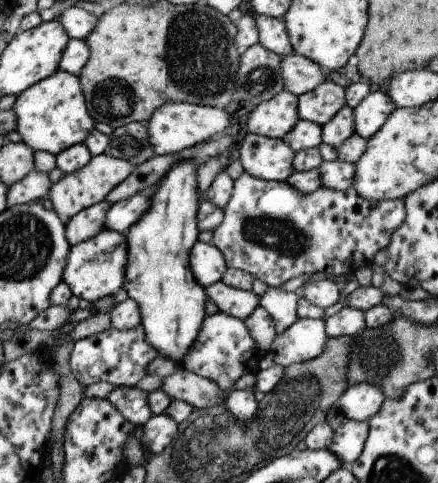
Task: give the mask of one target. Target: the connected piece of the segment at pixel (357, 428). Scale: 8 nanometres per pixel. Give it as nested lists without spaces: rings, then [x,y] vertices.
[[[347,419],[333,433],[331,444],[327,449],[344,466],[348,466],[359,456],[367,435],[368,420]]]

